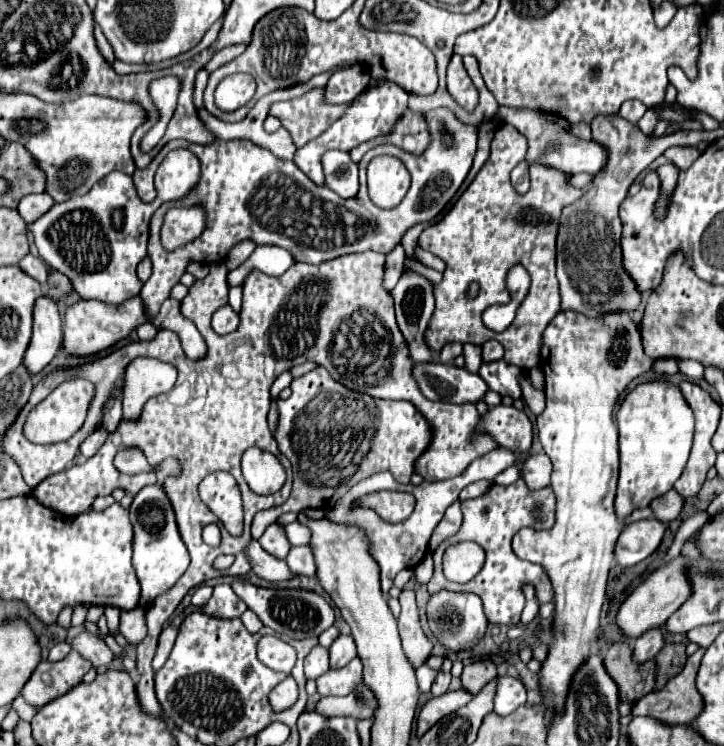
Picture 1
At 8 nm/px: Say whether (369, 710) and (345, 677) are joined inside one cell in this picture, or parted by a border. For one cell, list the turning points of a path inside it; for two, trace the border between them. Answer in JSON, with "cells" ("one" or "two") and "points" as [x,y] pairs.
{"cells":"two","points":[[321,697],[348,695],[349,693],[352,693],[362,682]]}

